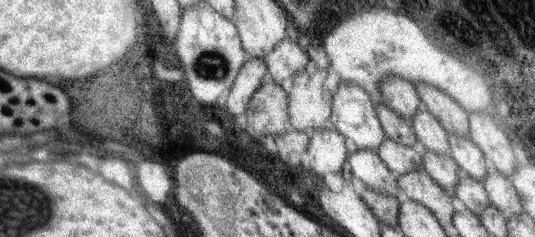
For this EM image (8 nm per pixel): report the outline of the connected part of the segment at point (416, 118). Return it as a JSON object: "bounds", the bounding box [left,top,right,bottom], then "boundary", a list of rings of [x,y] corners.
{"bounds":[411,108,450,154],"boundary":[[[420,108],[417,114],[413,115],[411,123],[417,135],[419,148],[427,148],[436,154],[450,152],[450,134],[427,109]]]}

